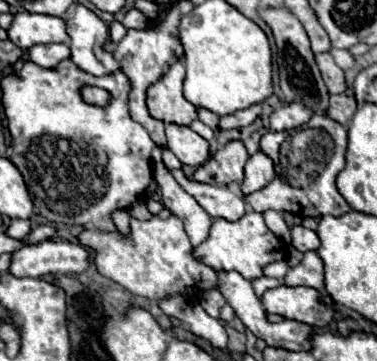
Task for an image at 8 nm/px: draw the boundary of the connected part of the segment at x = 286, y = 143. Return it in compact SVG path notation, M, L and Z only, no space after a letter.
M313 114L309 124L301 126L301 128L295 128L295 130L289 130L289 132L271 132L267 136L261 138L261 150L267 152L269 156L275 156L275 180L269 182L265 188L249 194L245 198L245 202L251 204L253 210L257 212L265 212L265 210L279 210L279 212L291 212L291 214L297 214L297 216L313 216L313 218L319 218L319 216L325 216L325 214L331 214L331 216L341 216L345 212L349 212L349 204L345 202L345 198L339 194L337 186L335 186L335 176L345 168L345 148L347 148L347 130L331 120L329 116L325 114Z

